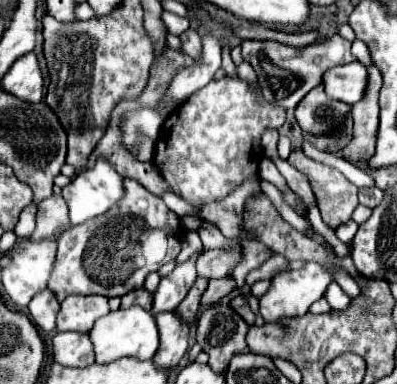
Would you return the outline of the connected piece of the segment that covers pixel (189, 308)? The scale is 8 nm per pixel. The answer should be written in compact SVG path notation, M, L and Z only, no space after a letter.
M197 278L195 284L191 286L189 294L185 296L185 300L181 302L181 306L177 308L177 316L181 318L183 324L193 324L195 322L195 316L199 312L199 306L201 306L201 296L203 296L203 290L207 288L207 282L205 278Z

